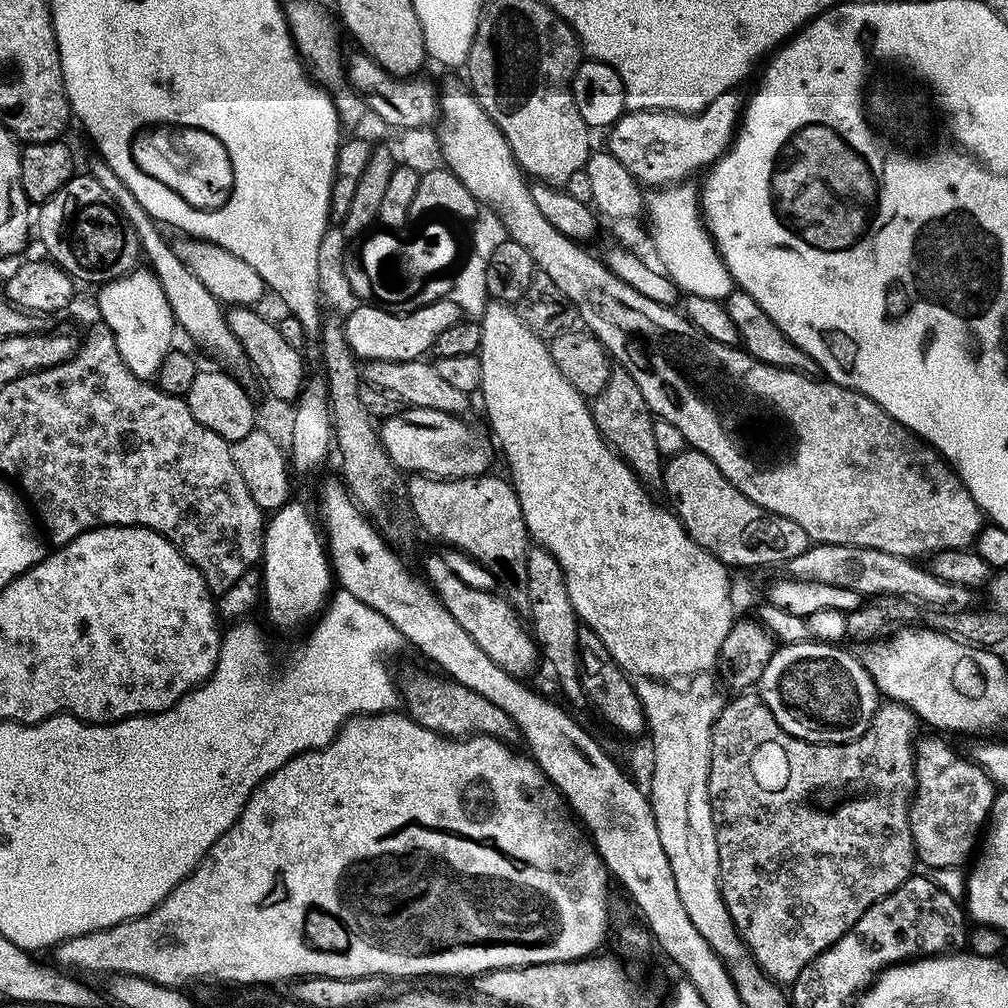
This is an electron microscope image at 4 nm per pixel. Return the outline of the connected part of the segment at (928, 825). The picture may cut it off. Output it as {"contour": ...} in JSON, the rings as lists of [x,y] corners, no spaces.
{"contour":[[[928,735],[916,741],[916,791],[908,809],[916,860],[928,868],[956,868],[977,851],[998,788],[975,760],[955,752],[943,735]]]}

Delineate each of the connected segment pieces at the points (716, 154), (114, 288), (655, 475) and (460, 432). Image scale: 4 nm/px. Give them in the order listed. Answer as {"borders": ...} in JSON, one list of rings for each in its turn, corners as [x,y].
{"borders":[[[[733,90],[718,94],[718,98],[710,102],[710,106],[706,106],[701,112],[695,114],[667,112],[657,108],[637,112],[625,111],[607,133],[609,136],[606,151],[614,158],[618,158],[618,162],[622,162],[622,166],[626,166],[626,170],[630,170],[632,177],[641,185],[649,184],[649,189],[659,190],[665,186],[679,185],[692,178],[688,176],[694,175],[698,168],[715,164],[732,147],[741,126],[742,113],[746,105],[745,97],[740,97],[738,93],[739,91]]],[[[140,266],[103,285],[99,292],[100,297],[96,300],[100,307],[99,319],[110,326],[118,354],[122,354],[122,362],[126,362],[139,380],[151,381],[159,373],[168,353],[173,351],[172,331],[175,333],[178,328],[158,278],[147,267]]],[[[613,367],[610,382],[606,382],[605,388],[591,401],[590,407],[604,441],[636,471],[641,480],[659,481],[662,476],[662,457],[658,450],[658,438],[654,438],[657,421],[650,406],[646,406],[646,398],[642,398],[642,390],[638,390],[638,382],[630,378],[626,369]]],[[[408,406],[394,418],[383,421],[378,431],[386,454],[401,473],[433,478],[483,476],[491,469],[488,467],[492,464],[494,444],[483,427],[475,428],[464,419],[454,412]]]]}

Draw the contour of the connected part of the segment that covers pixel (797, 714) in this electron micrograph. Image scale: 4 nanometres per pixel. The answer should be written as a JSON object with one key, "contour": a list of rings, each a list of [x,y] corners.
{"contour":[[[805,642],[777,647],[766,662],[758,695],[778,726],[811,744],[845,744],[859,740],[878,707],[876,683],[855,655],[835,643]]]}

